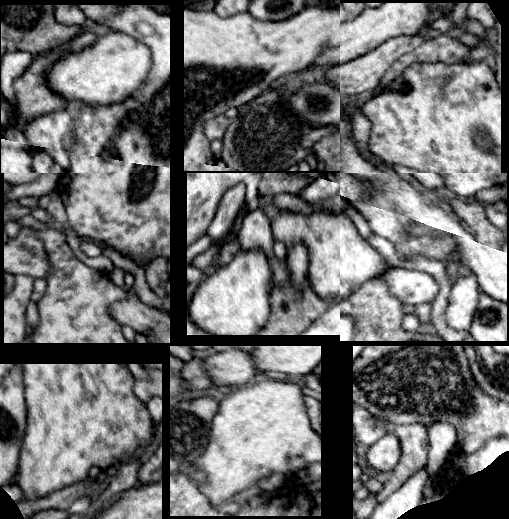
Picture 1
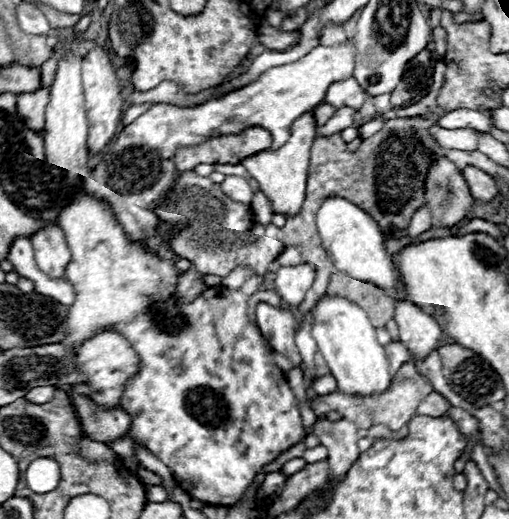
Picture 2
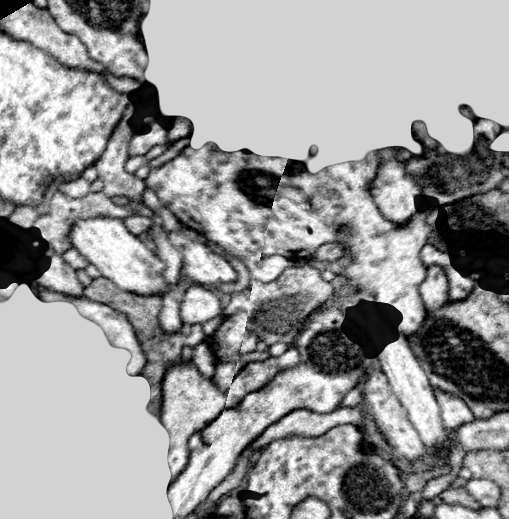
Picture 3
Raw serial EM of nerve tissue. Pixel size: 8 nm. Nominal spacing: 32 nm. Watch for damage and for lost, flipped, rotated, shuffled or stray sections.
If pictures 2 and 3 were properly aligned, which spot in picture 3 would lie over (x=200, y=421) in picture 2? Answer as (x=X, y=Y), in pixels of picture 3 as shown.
(x=268, y=175)

